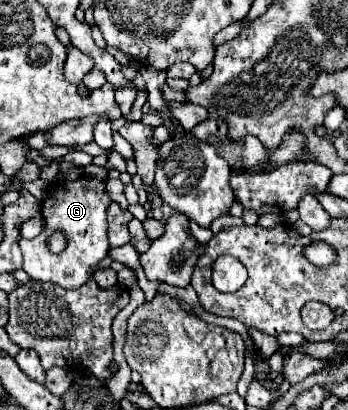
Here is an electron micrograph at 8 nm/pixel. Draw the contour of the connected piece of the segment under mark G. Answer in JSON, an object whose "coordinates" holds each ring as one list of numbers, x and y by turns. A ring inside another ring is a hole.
{"coordinates":[[82,176,74,182,52,184,46,190,46,198,42,202,42,218,44,230,32,240,20,240,20,250,24,254,22,270,28,272,38,282,54,282,60,288,80,288,86,284,96,266,104,260,110,250,108,244,108,224,106,224,106,208,110,198,106,194,106,184,98,178],[62,230,68,236,68,248,62,254,50,254,44,246,44,238,52,232]]}

